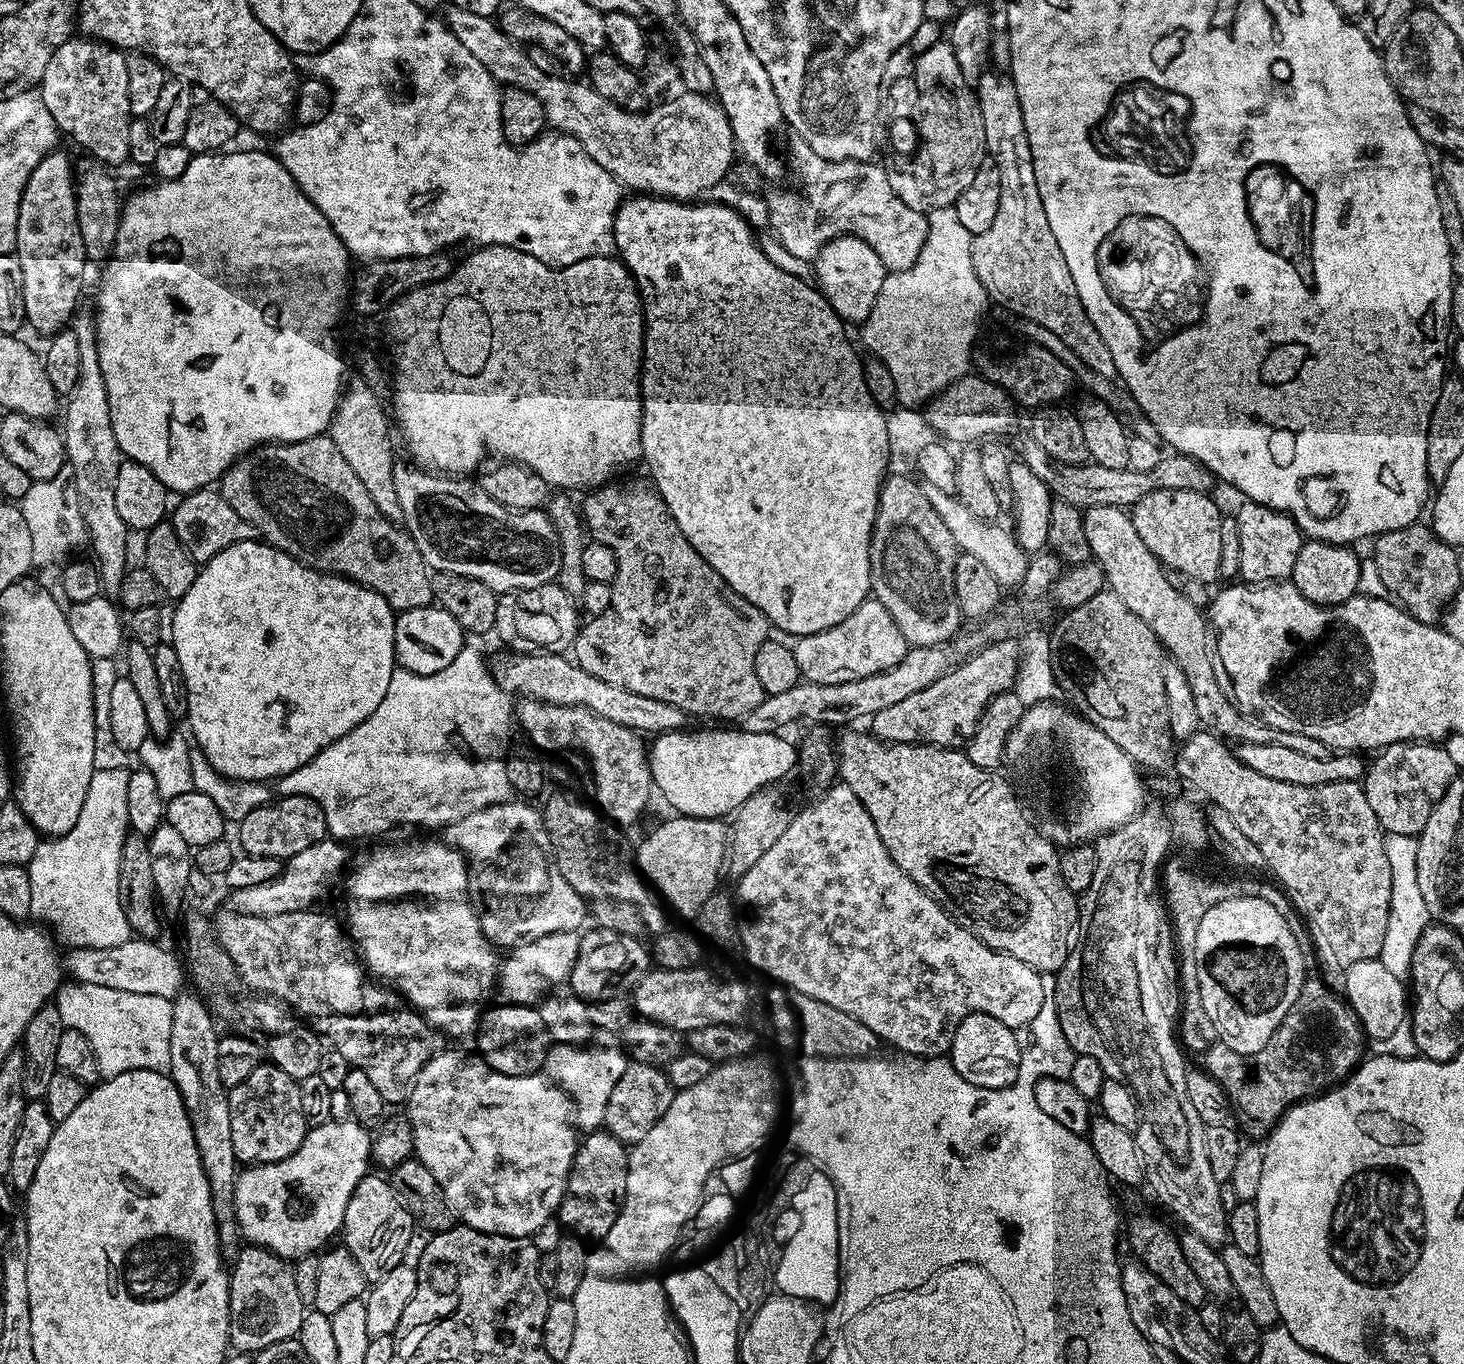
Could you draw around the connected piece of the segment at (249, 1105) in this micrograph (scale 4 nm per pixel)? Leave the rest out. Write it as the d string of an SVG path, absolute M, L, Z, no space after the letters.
M265 1062L256 1067L246 1082L228 1089L230 1131L234 1154L244 1166L269 1164L290 1158L302 1146L309 1127L302 1118L302 1098L298 1081L282 1074L278 1066Z

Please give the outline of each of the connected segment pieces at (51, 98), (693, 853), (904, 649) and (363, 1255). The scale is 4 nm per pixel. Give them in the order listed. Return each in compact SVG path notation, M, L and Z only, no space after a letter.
M73 38L62 42L62 46L54 50L50 62L46 65L46 74L42 74L42 82L38 89L42 102L46 102L46 110L50 110L50 118L54 118L57 129L63 135L65 132L74 143L81 144L89 157L112 170L116 170L119 164L129 163L128 140L130 122L134 117L128 97L127 61L128 56L123 51L113 48L111 44L101 44L99 40L91 38Z
M679 814L673 815L671 818L673 820L662 821L661 824L658 825L657 828L654 829L653 832L650 833L649 836L646 837L645 840L637 846L637 848L634 848L634 863L640 875L643 876L645 881L647 881L647 883L651 885L651 887L655 889L655 891L662 897L663 903L667 905L667 907L671 909L671 911L673 908L673 910L676 911L682 919L688 920L684 922L692 922L695 921L698 910L702 910L702 902L706 902L706 898L710 898L712 896L712 893L717 891L719 884L716 883L718 883L720 880L720 870L722 874L722 869L726 864L726 853L729 850L730 828L729 825L720 818L711 820L710 818L702 818L701 816L681 816Z
M869 598L850 614L838 626L822 630L818 634L799 637L795 641L794 651L801 677L809 684L834 686L834 682L854 682L858 678L870 678L890 666L898 666L907 654L910 645L907 638L898 630L890 610L882 606L875 598Z
M373 1174L361 1175L358 1186L352 1188L350 1202L346 1202L344 1227L342 1229L343 1247L358 1262L358 1270L362 1270L365 1281L375 1282L386 1278L394 1266L403 1262L406 1244L414 1229L414 1222L398 1202L398 1194L394 1192L389 1181L383 1176Z

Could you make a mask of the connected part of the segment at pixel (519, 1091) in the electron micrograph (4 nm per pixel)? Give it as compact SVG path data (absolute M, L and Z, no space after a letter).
M447 1050L437 1052L436 1056L430 1058L430 1062L426 1062L424 1069L412 1081L412 1086L408 1089L406 1097L406 1109L408 1108L406 1119L408 1125L412 1127L412 1151L415 1159L434 1174L434 1179L442 1188L442 1194L450 1206L453 1217L463 1227L473 1228L486 1234L531 1238L540 1227L545 1226L548 1220L557 1215L564 1197L566 1182L576 1157L578 1143L578 1129L574 1123L574 1105L567 1092L564 1092L557 1084L552 1083L543 1075L511 1076L510 1074L502 1074L491 1068L480 1055L469 1052L447 1052Z

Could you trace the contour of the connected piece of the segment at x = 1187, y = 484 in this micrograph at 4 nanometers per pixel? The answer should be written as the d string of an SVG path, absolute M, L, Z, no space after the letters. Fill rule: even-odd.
M1017 429L1012 438L1013 453L1026 462L1026 466L1029 466L1030 470L1046 484L1053 497L1066 501L1081 510L1087 510L1093 506L1110 505L1130 508L1154 490L1190 489L1196 493L1209 493L1212 490L1211 487L1216 484L1215 476L1208 468L1202 466L1196 459L1180 453L1163 455L1158 466L1148 471L1134 471L1129 467L1115 470L1091 462L1059 463L1056 459L1050 458L1050 454L1046 453L1046 450L1035 441L1031 431L1027 429ZM1024 440L1028 440L1028 444L1024 444Z

